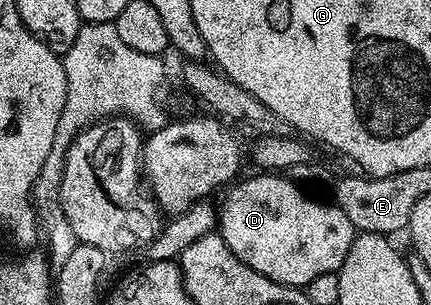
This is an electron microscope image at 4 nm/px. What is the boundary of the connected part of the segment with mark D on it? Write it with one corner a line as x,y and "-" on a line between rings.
256,175
260,176
233,183
224,205
219,205
218,234
228,249
246,266
279,284
307,286
318,274
339,273
358,235
350,218
335,204
307,196
287,175

